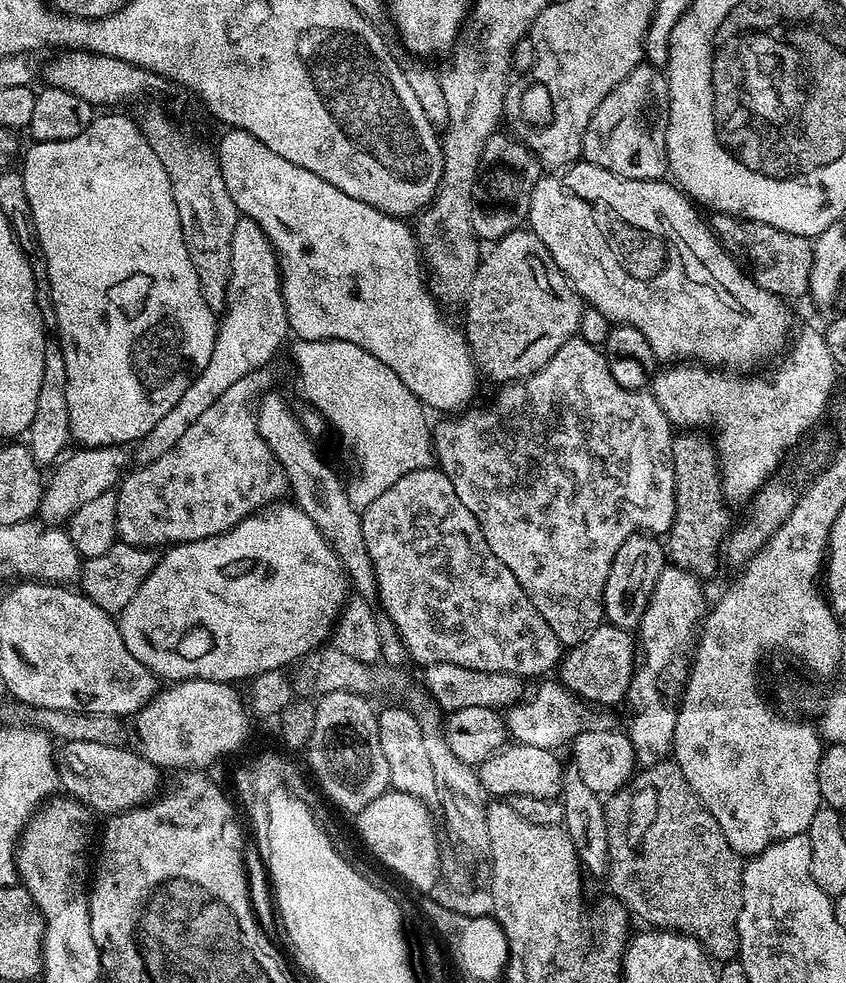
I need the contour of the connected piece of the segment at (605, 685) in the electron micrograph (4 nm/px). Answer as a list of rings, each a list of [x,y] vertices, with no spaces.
[[[601,622],[585,640],[571,645],[563,653],[558,665],[558,679],[589,705],[616,704],[619,700],[621,703],[627,697],[632,670],[637,663],[638,644],[633,633],[627,628]]]

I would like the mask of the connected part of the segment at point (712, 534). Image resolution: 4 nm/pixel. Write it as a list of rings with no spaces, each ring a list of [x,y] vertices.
[[[684,430],[672,438],[672,461],[674,462],[674,507],[672,518],[667,525],[668,540],[666,539],[666,556],[675,567],[693,572],[695,576],[707,578],[716,572],[720,560],[722,564],[722,549],[730,531],[728,524],[729,505],[724,499],[724,491],[720,485],[720,461],[716,459],[716,450],[711,443],[703,440],[701,433],[696,430]]]

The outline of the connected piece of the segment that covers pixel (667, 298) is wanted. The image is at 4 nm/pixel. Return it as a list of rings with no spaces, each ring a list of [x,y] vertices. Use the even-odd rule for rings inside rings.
[[[577,162],[569,164],[563,170],[552,170],[547,174],[541,175],[539,182],[532,191],[526,224],[535,236],[542,238],[546,250],[550,250],[550,258],[554,258],[558,270],[562,270],[562,274],[571,282],[572,289],[579,294],[581,300],[586,302],[587,307],[601,311],[613,325],[629,324],[634,326],[634,330],[642,330],[642,335],[646,338],[646,342],[650,342],[650,350],[656,355],[657,361],[695,362],[717,370],[727,370],[732,374],[751,373],[753,370],[759,369],[756,367],[763,360],[770,359],[776,351],[779,353],[789,343],[790,333],[793,331],[792,312],[784,305],[787,303],[781,297],[775,296],[772,292],[762,290],[762,286],[758,286],[753,281],[746,282],[746,278],[744,280],[740,278],[740,282],[742,282],[742,304],[740,304],[736,300],[736,296],[724,284],[720,284],[718,278],[714,278],[714,274],[708,270],[708,266],[692,252],[692,248],[684,242],[684,238],[668,222],[668,216],[672,216],[672,220],[678,220],[678,216],[676,216],[676,208],[668,210],[666,204],[685,204],[689,199],[687,195],[683,198],[678,198],[680,191],[681,189],[675,183],[669,182],[667,179],[631,180],[630,178],[622,178],[610,170],[602,170],[602,166],[594,166],[587,162]]]

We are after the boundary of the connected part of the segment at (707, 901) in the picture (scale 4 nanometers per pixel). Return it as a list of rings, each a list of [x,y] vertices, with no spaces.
[[[671,758],[659,760],[656,764],[641,767],[624,787],[607,797],[604,812],[609,842],[606,880],[612,883],[612,888],[616,891],[615,899],[623,904],[635,919],[637,916],[638,919],[645,920],[648,923],[645,925],[651,926],[653,929],[680,932],[683,936],[694,938],[708,951],[708,955],[712,957],[713,961],[727,962],[737,959],[740,951],[738,914],[742,910],[742,874],[745,861],[740,853],[733,850],[730,842],[726,842],[726,834],[722,834],[722,826],[718,826],[718,822],[714,822],[710,810],[706,810],[706,806],[702,806],[702,802],[696,797],[694,790],[690,790],[690,786],[686,782],[686,774],[682,774],[682,770],[676,765],[675,760]]]

